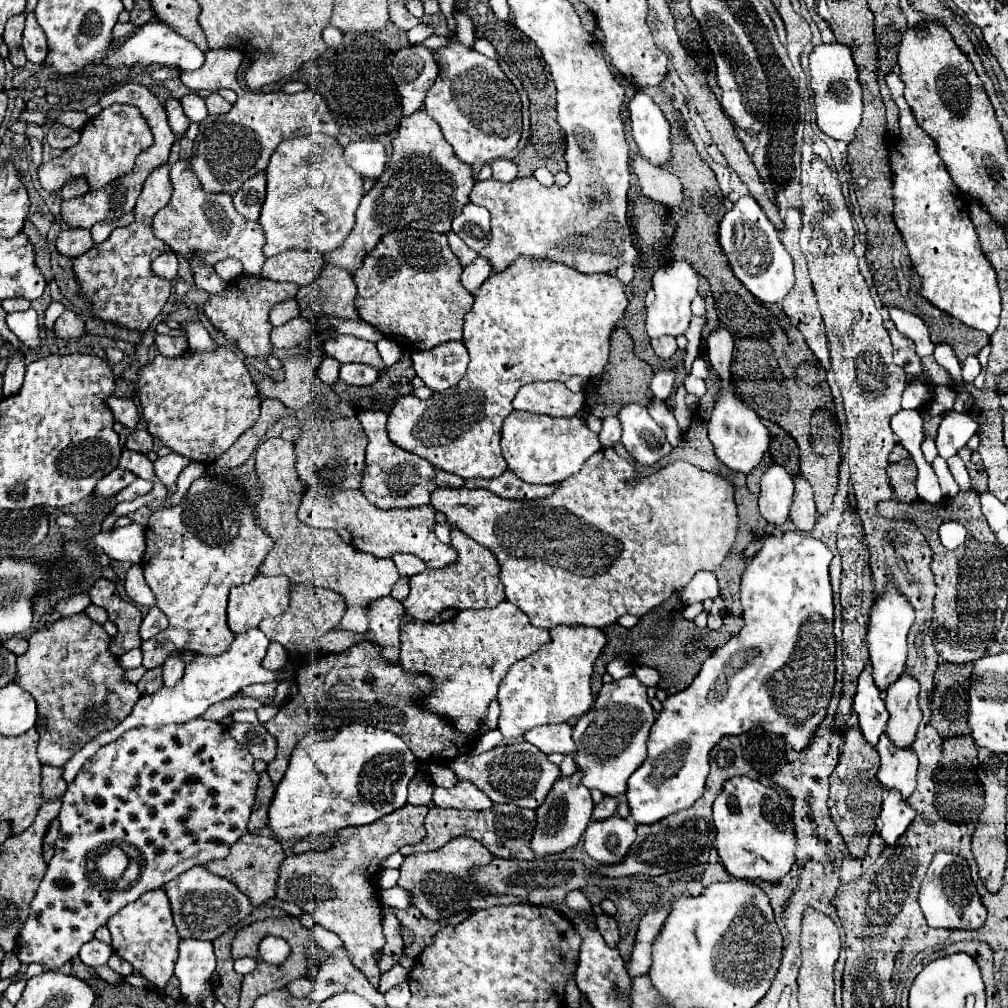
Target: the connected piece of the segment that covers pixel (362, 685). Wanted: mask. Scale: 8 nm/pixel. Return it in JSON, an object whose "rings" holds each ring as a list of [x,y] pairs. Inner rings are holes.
{"rings":[[[367,643],[367,647],[355,645],[339,655],[325,655],[313,665],[299,669],[299,693],[287,701],[271,721],[265,723],[265,729],[277,739],[277,757],[267,765],[267,773],[275,785],[279,785],[285,775],[295,743],[313,729],[323,731],[343,727],[347,723],[371,723],[399,735],[423,763],[447,765],[451,759],[467,755],[475,747],[479,735],[487,731],[485,725],[481,725],[471,739],[463,739],[463,735],[455,735],[453,727],[445,719],[439,719],[439,715],[419,711],[419,707],[411,703],[411,695],[419,691],[419,683],[423,683],[423,687],[431,687],[431,681],[415,681],[415,677],[407,675],[401,665],[387,663],[379,657],[379,653],[379,647],[373,643]]]}

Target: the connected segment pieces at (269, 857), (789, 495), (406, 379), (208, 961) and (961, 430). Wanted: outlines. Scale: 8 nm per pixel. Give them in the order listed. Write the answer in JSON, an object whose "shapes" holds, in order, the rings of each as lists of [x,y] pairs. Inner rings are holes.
{"shapes":[[[[247,833],[229,849],[229,855],[225,859],[207,863],[205,867],[215,875],[221,875],[221,877],[233,881],[237,885],[237,889],[243,891],[253,905],[261,905],[263,901],[275,897],[275,887],[277,887],[275,883],[277,883],[279,865],[283,859],[285,859],[285,853],[283,853],[279,841],[275,841],[271,837]]],[[[769,465],[769,469],[761,477],[761,493],[759,493],[759,511],[765,521],[781,525],[789,517],[789,509],[793,503],[793,479],[785,471],[783,465]]],[[[405,351],[403,357],[393,367],[387,367],[371,387],[351,387],[345,385],[343,381],[337,381],[333,385],[333,391],[341,401],[351,403],[357,413],[367,409],[389,413],[391,411],[389,405],[393,405],[397,397],[413,393],[411,385],[413,377],[415,369],[411,363],[411,353]]],[[[181,939],[175,977],[179,979],[179,991],[187,1003],[199,1005],[211,995],[213,971],[213,945],[197,939]]],[[[951,411],[946,414],[939,425],[939,433],[937,433],[939,455],[945,461],[949,457],[953,457],[977,433],[977,427],[979,425],[973,421],[973,417],[969,413]]]]}

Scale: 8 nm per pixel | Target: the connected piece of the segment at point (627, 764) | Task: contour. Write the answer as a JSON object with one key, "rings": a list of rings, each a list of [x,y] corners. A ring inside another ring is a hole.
{"rings":[[[635,675],[603,683],[593,707],[573,727],[577,745],[573,759],[577,771],[583,775],[579,783],[589,791],[599,789],[605,797],[623,795],[627,779],[647,759],[647,739],[653,723],[655,711],[649,705],[647,687]]]}

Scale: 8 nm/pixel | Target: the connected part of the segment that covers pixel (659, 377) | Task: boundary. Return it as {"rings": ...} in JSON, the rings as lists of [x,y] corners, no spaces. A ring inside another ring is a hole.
{"rings":[[[673,369],[657,371],[655,377],[653,377],[653,383],[651,383],[653,397],[659,399],[659,401],[665,401],[665,399],[673,393],[673,381],[675,381],[675,373],[673,373]]]}

